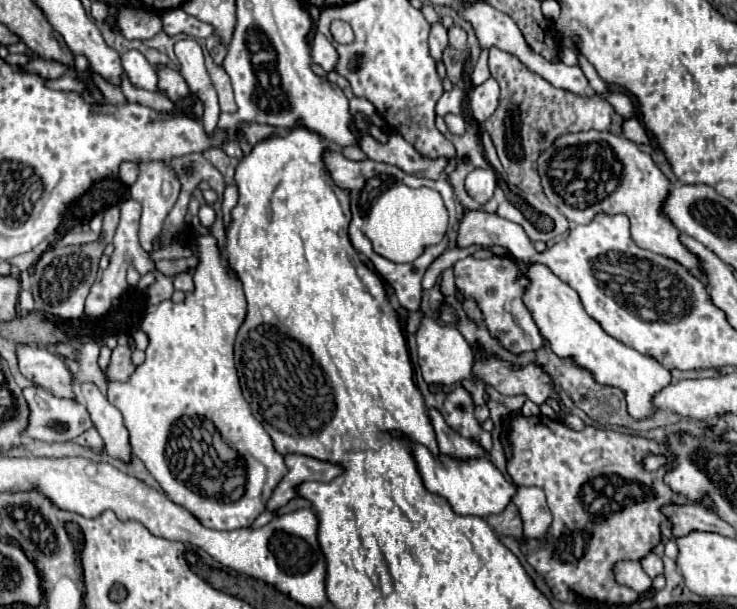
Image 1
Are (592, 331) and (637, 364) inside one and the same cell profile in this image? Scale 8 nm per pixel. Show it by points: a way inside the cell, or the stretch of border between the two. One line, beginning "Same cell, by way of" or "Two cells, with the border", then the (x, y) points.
Same cell, by way of (615, 347)

